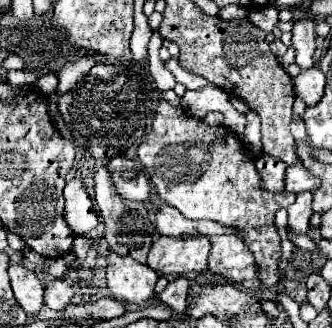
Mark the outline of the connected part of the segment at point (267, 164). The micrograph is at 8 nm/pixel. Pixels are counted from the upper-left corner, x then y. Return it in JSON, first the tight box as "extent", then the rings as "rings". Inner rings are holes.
{"extent":[257,155,287,191],"rings":[[[261,155],[257,159],[257,171],[263,179],[263,187],[267,191],[283,191],[285,187],[285,169],[287,165],[283,161],[277,161],[275,157],[269,155]]]}

